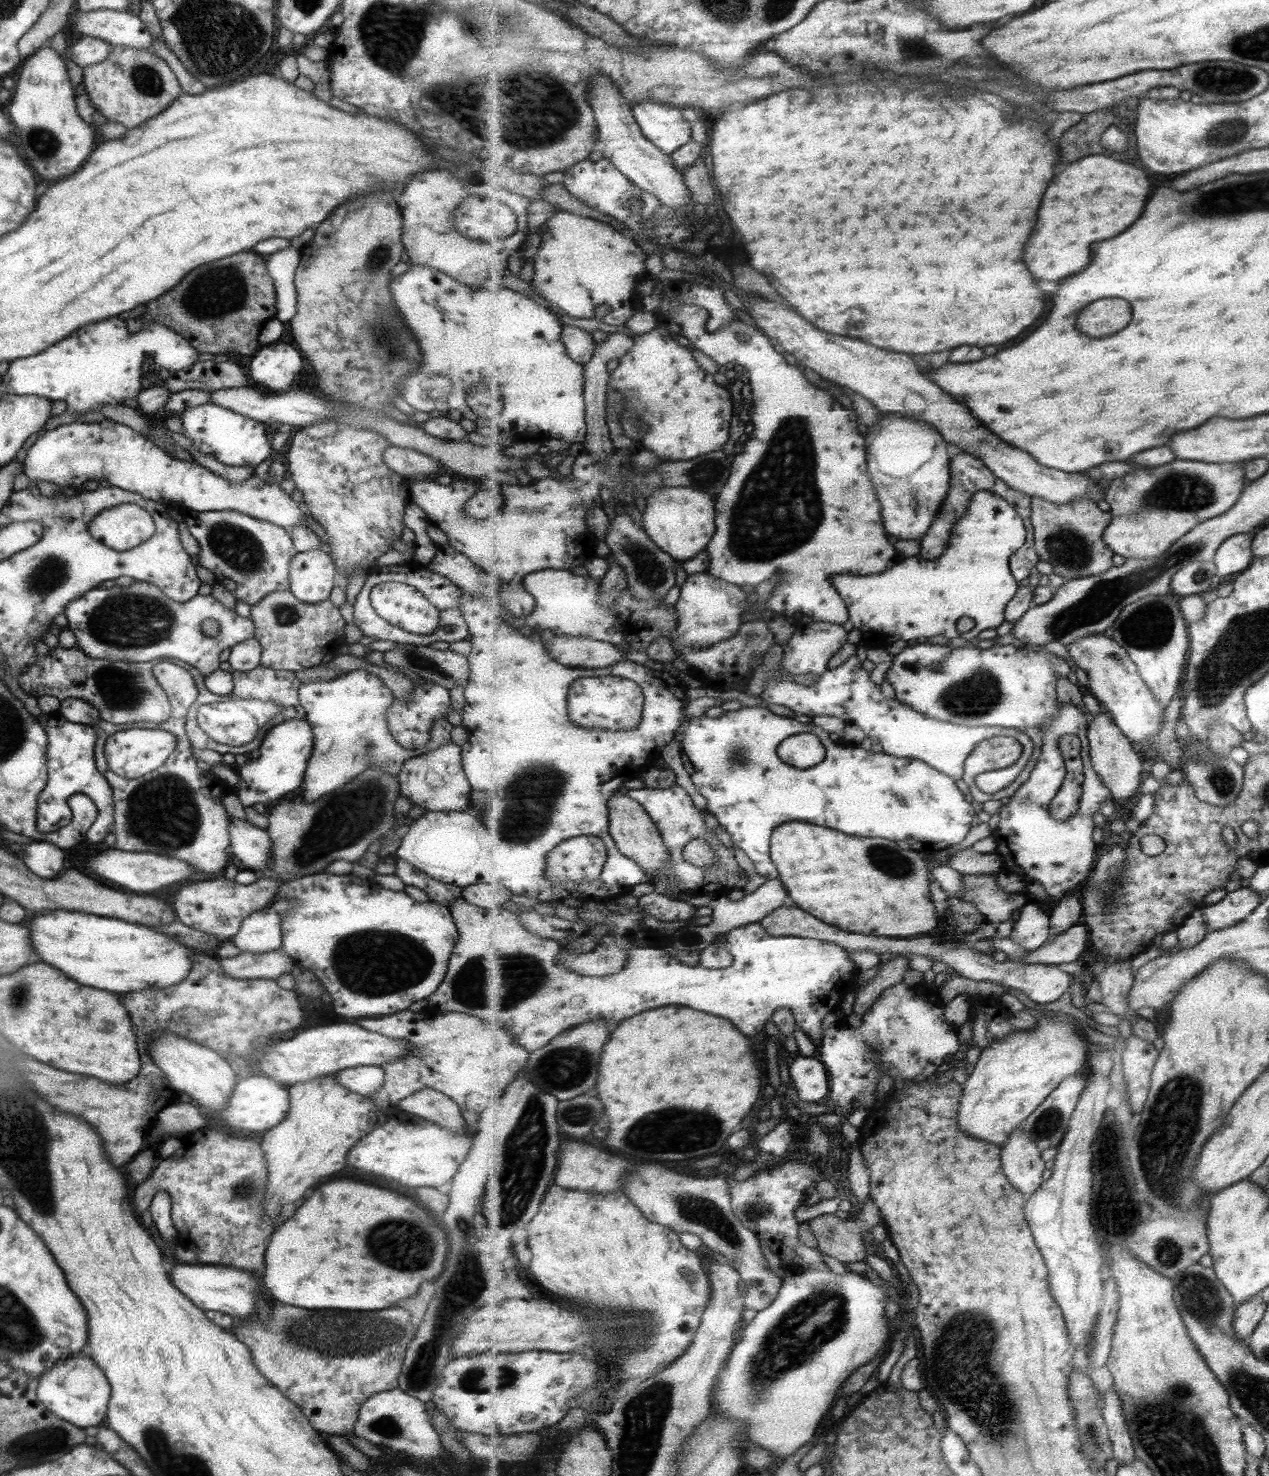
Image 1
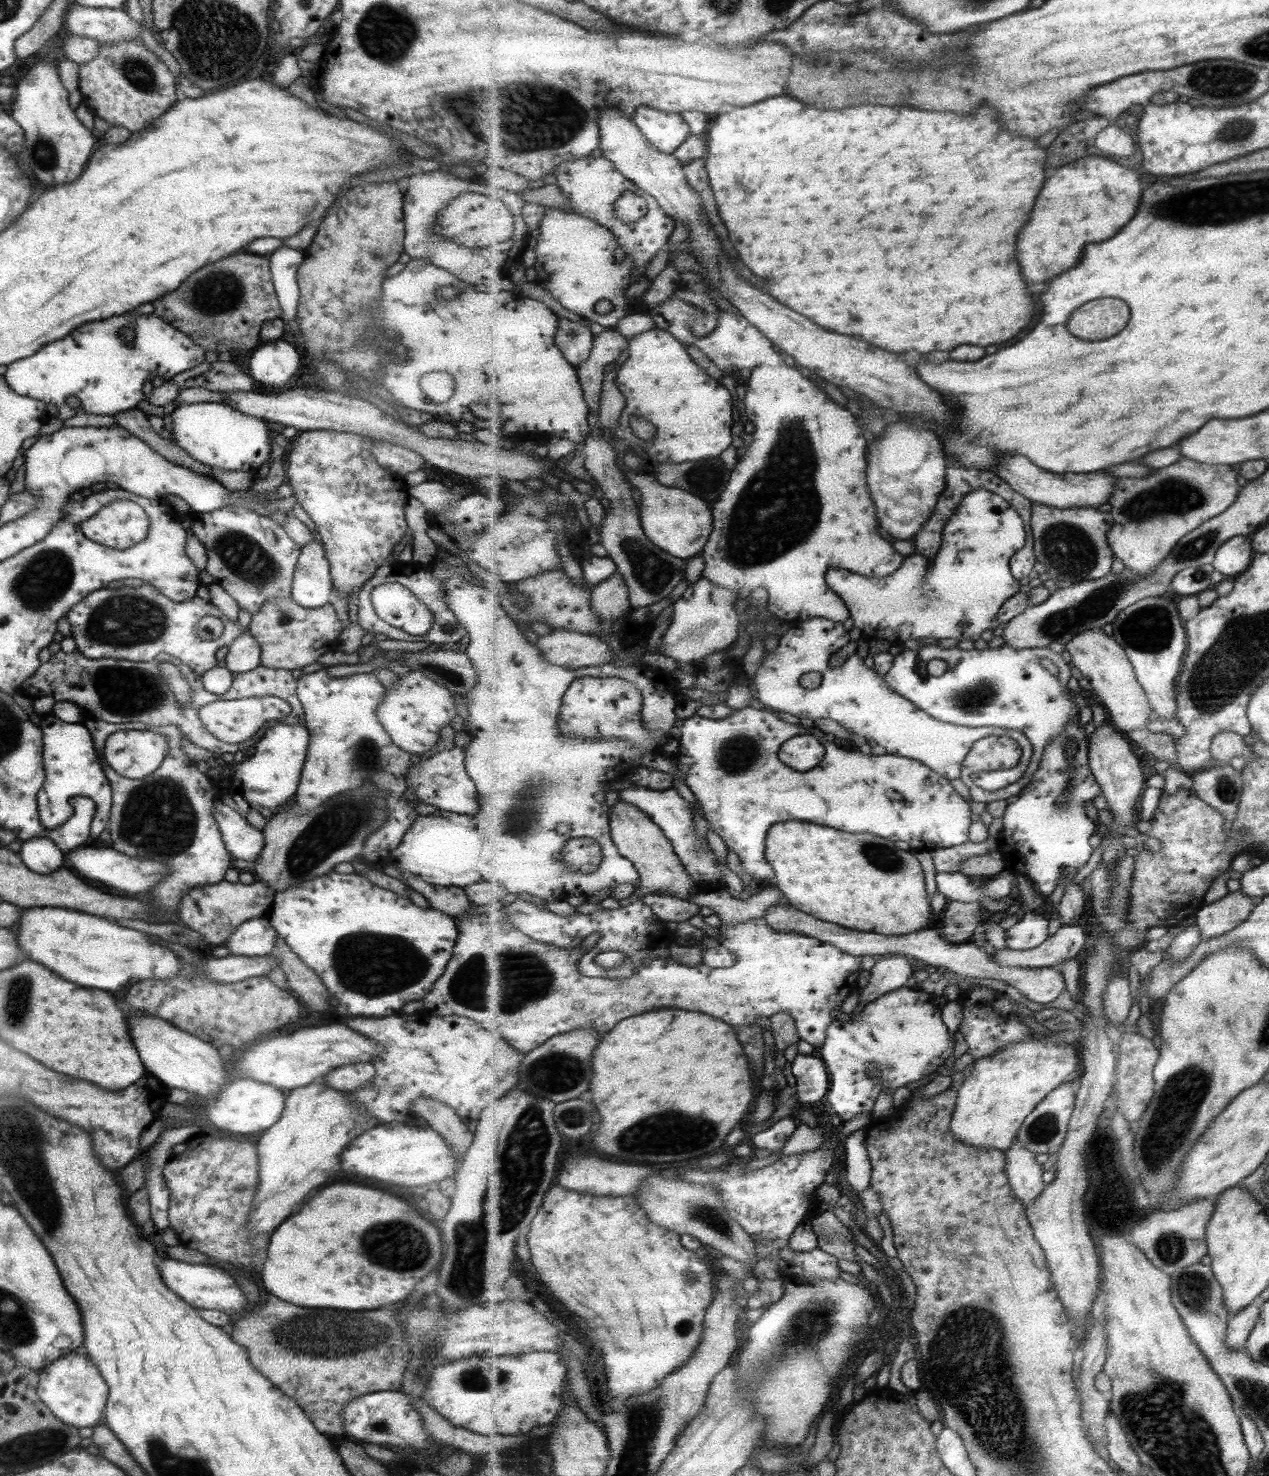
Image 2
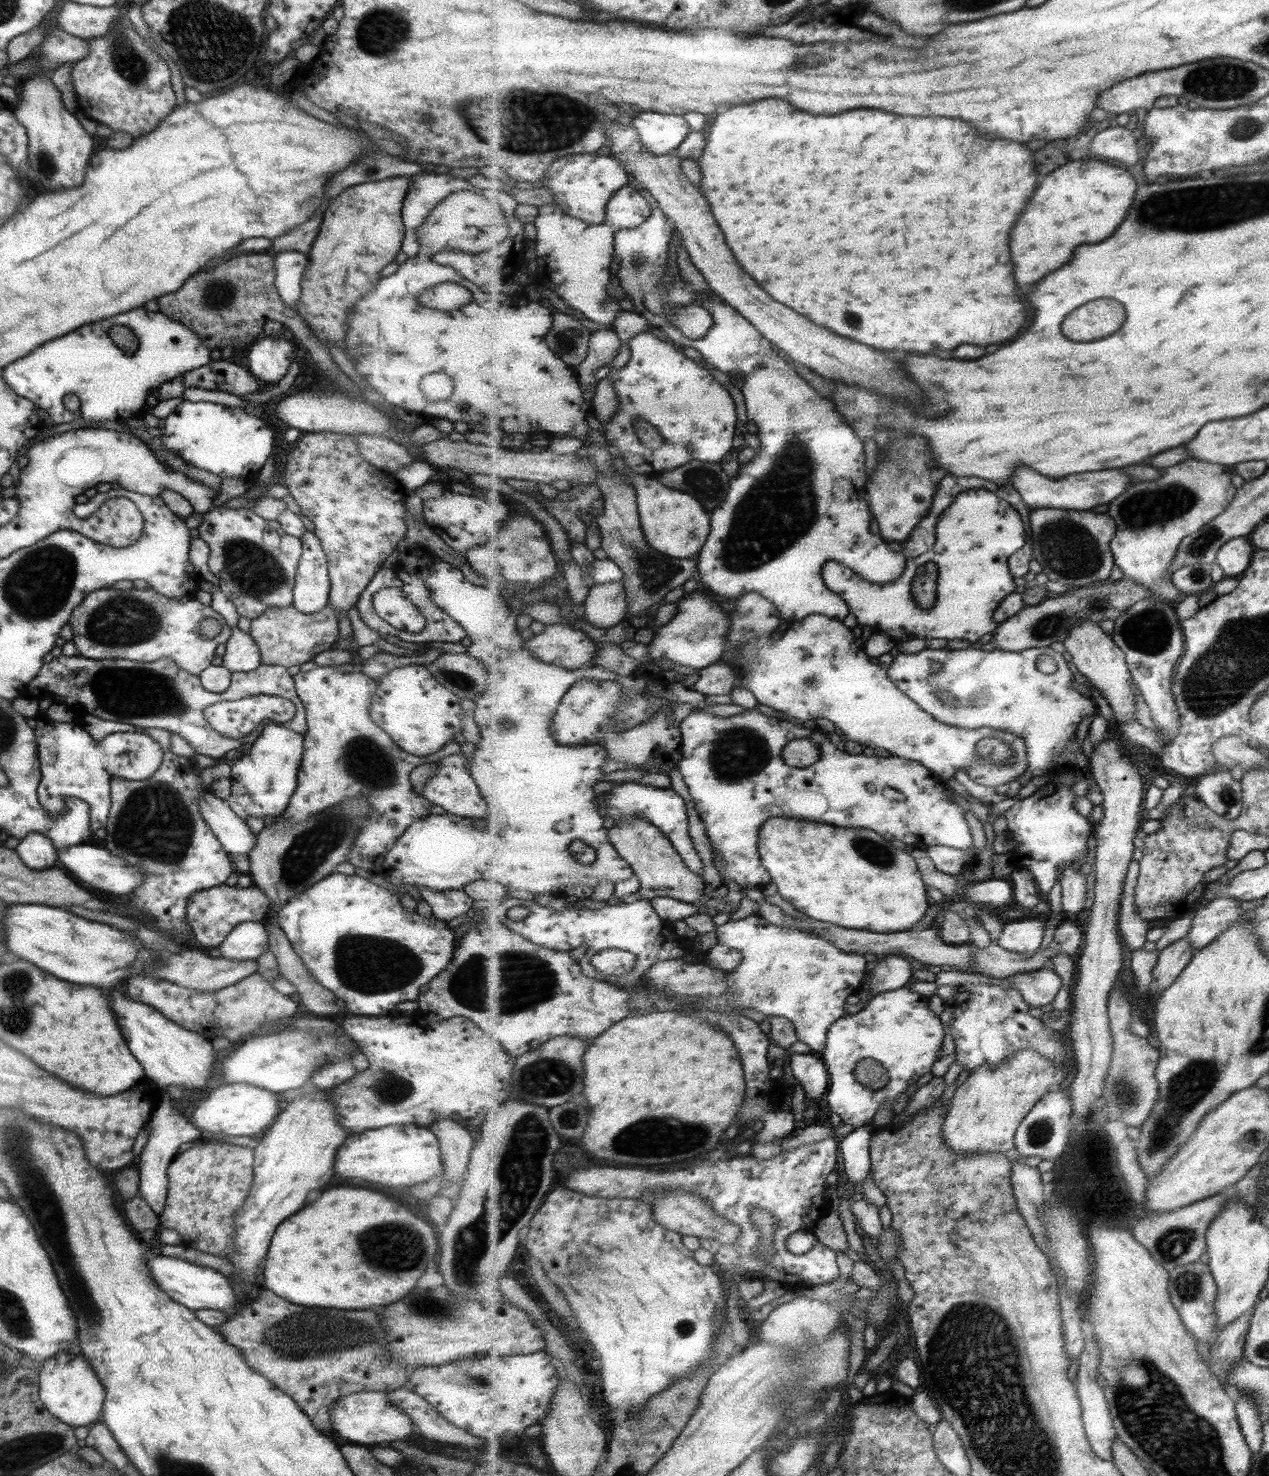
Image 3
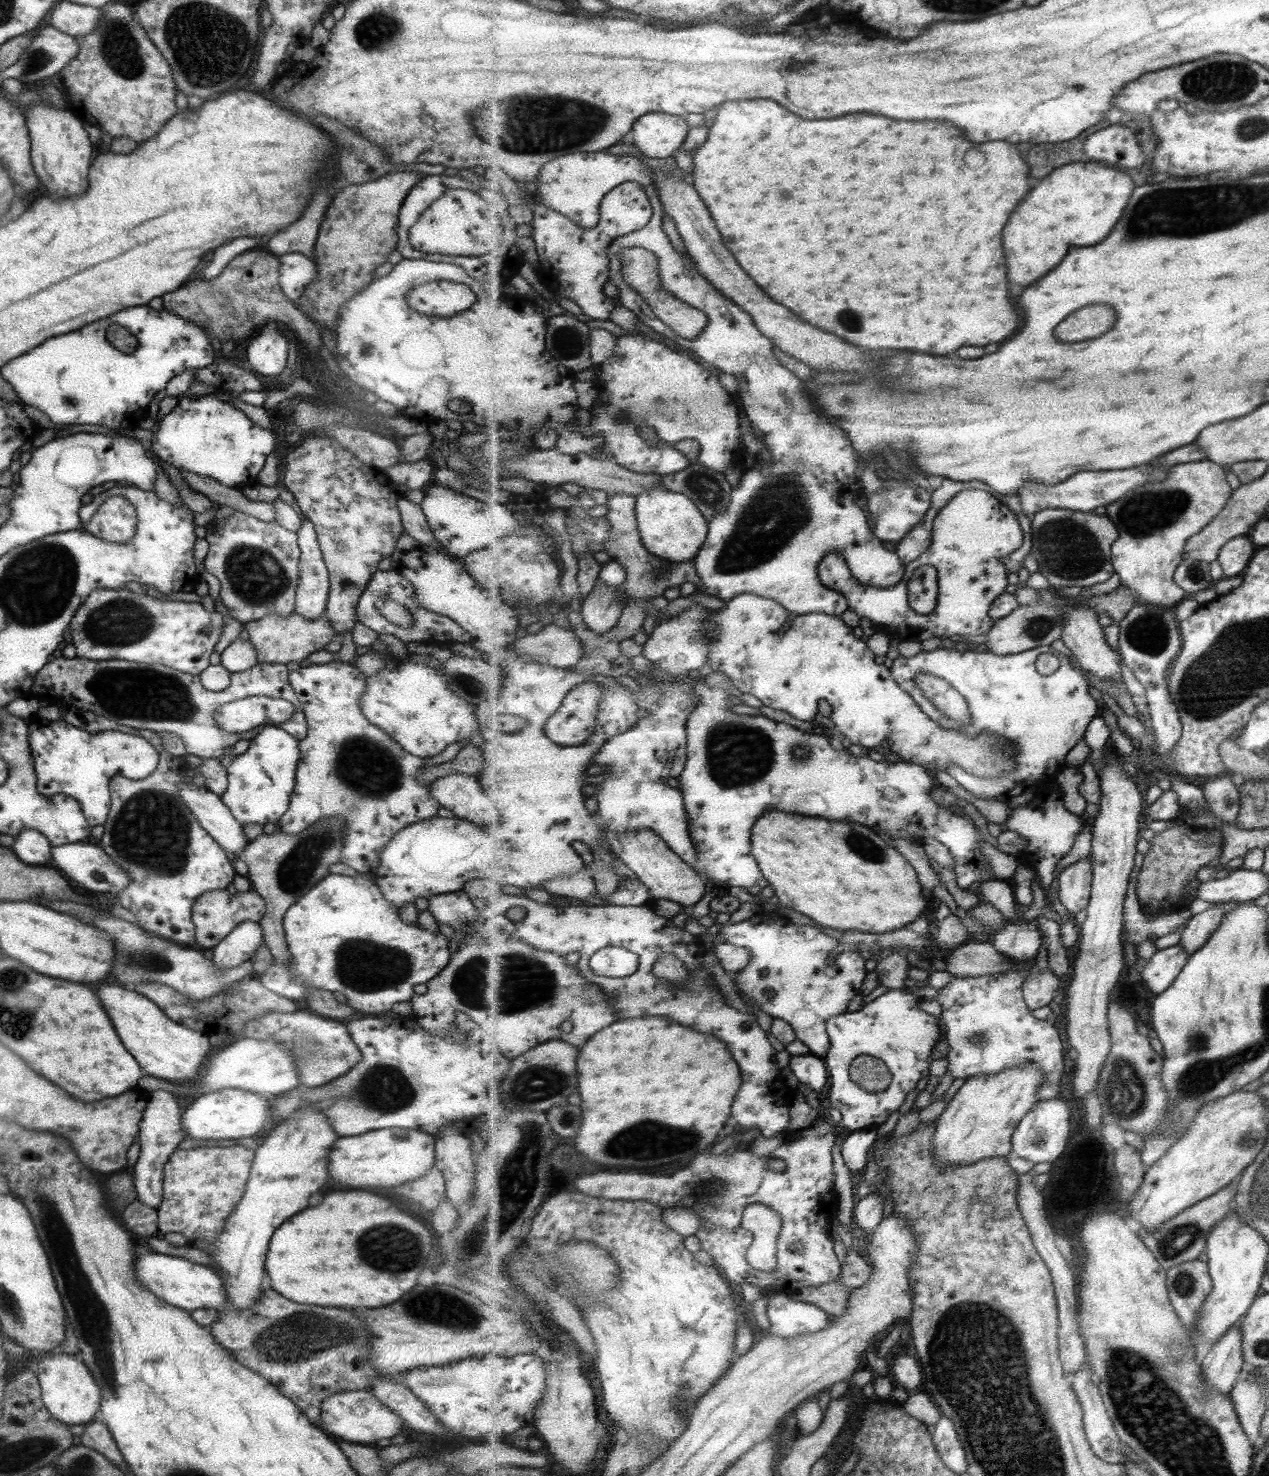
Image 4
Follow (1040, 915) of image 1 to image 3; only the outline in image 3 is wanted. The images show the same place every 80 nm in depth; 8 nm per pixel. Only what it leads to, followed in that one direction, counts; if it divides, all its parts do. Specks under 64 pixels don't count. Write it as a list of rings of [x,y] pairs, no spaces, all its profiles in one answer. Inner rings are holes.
[[[1022,917],[1020,920],[1004,925],[998,943],[1013,952],[1034,953],[1041,948],[1043,934],[1049,925],[1037,919]]]

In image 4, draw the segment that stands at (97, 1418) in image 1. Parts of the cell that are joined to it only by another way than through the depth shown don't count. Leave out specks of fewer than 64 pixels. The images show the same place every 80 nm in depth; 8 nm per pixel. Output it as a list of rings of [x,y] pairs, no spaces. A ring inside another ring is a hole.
[[[61,1352],[55,1356],[46,1355],[37,1360],[33,1369],[40,1386],[40,1399],[55,1420],[63,1424],[85,1424],[98,1418],[101,1393],[84,1362],[77,1355]]]

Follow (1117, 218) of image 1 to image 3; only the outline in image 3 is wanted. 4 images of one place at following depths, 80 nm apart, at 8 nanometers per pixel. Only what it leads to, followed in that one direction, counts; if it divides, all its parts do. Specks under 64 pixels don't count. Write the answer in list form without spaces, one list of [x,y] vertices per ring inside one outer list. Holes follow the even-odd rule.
[[[1075,160],[1049,174],[1035,192],[1031,206],[1027,206],[1027,214],[1023,214],[1019,226],[1015,226],[1015,234],[1011,234],[1011,252],[1015,254],[1015,274],[1019,274],[1019,282],[1035,284],[1043,280],[1047,274],[1065,266],[1073,258],[1077,246],[1095,244],[1113,236],[1113,232],[1127,218],[1135,194],[1137,182],[1131,176],[1131,172],[1127,172],[1125,168],[1105,164],[1101,160]]]

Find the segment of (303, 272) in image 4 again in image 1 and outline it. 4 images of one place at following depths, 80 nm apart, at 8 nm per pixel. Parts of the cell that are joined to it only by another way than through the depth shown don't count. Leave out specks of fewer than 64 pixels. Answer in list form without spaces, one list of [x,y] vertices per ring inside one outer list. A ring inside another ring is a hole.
[[[291,248],[269,255],[265,261],[267,275],[272,280],[275,293],[276,313],[274,318],[279,322],[287,322],[296,311],[296,292],[293,284],[295,268],[299,264],[300,252]]]

